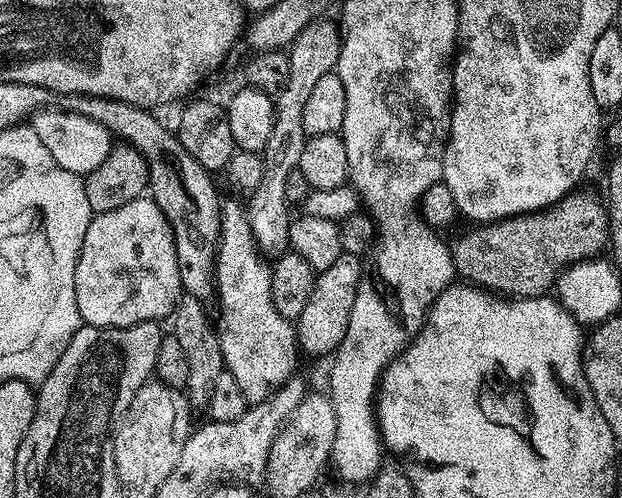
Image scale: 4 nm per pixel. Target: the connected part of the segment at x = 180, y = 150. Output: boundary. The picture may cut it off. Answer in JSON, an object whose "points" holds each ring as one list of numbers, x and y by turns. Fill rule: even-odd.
{"points":[[70,95,67,110,82,117,98,121,117,140,136,150,148,166,150,197,162,209,174,233,174,253,178,253,178,277,187,294,197,297,211,296,216,273,216,248,220,242,221,196,216,196,213,176,180,143,179,134,167,131,151,110,135,107,126,101,106,96]]}

